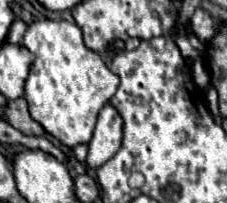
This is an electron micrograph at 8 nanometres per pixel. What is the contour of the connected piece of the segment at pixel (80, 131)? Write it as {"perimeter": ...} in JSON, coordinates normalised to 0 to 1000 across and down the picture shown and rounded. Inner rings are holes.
{"perimeter":[[[163,99],[119,138],[93,227],[154,276],[110,404],[137,581],[295,729],[392,709],[427,562],[515,453],[524,374],[366,217],[366,158],[330,108]]]}

